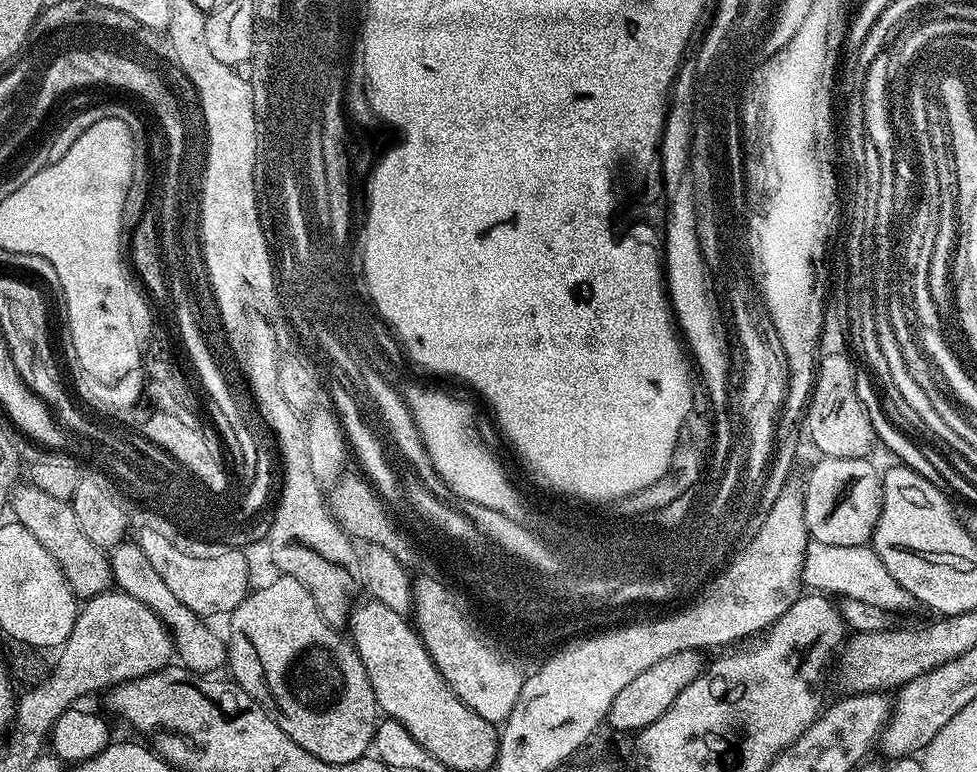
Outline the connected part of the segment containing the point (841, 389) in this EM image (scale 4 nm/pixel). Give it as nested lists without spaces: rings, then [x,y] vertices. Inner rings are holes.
[[[821,355],[816,370],[816,383],[812,386],[812,398],[806,413],[806,436],[824,458],[850,458],[866,460],[878,448],[876,431],[866,414],[864,404],[858,402],[856,389],[857,365],[852,365],[851,355]]]

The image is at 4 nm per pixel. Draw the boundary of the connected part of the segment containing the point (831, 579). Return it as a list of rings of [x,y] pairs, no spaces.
[[[809,543],[804,554],[802,580],[809,589],[824,594],[837,592],[840,598],[856,599],[873,603],[887,610],[902,608],[910,602],[908,591],[882,566],[878,554],[871,546],[830,546],[829,544]]]

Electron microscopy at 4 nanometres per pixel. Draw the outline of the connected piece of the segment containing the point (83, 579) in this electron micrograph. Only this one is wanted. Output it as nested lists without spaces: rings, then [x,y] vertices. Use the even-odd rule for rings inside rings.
[[[24,482],[12,490],[10,512],[16,515],[13,516],[15,523],[30,530],[30,534],[34,534],[34,538],[38,538],[38,542],[42,542],[45,550],[58,562],[77,597],[87,598],[109,591],[113,578],[105,549],[86,538],[69,501],[54,498],[54,494],[42,490],[38,485]]]

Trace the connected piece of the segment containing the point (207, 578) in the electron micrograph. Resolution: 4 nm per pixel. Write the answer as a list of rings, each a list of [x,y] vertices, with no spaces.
[[[162,522],[160,525],[142,525],[134,540],[142,546],[150,566],[154,566],[158,578],[166,582],[174,598],[178,598],[182,606],[201,618],[220,616],[223,612],[224,615],[231,614],[250,591],[250,580],[242,580],[242,576],[250,576],[250,566],[241,549],[189,543],[189,540],[181,539],[180,535],[172,536],[172,532]]]

